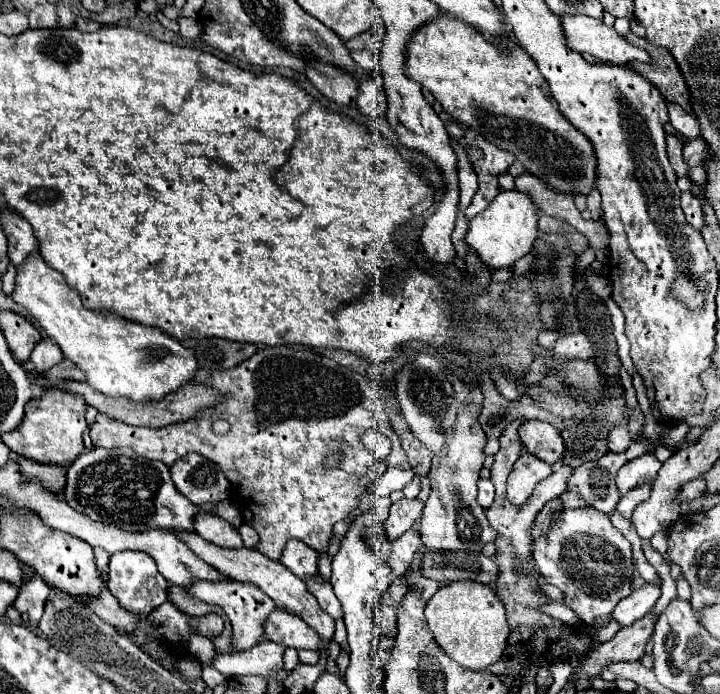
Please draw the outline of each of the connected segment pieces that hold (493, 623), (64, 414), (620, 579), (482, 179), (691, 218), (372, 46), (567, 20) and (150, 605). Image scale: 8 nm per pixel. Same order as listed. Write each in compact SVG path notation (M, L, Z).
M462 580L442 586L426 604L426 620L440 648L466 670L486 670L506 654L510 626L506 622L504 604L486 584Z
M48 388L38 398L32 398L26 404L26 416L14 432L6 432L2 440L8 444L8 448L14 454L22 454L26 458L32 458L42 464L58 464L66 466L80 456L84 442L82 432L86 430L86 402L82 396L60 390L60 388Z
M568 508L550 534L536 540L534 560L542 578L562 590L562 602L574 610L584 624L592 624L602 616L612 616L614 606L632 594L634 564L630 542L612 526L606 514L594 508Z
M468 130L464 136L464 144L468 146L476 146L484 152L484 160L482 162L472 162L472 168L478 178L478 190L472 198L472 204L466 208L466 218L474 218L476 214L480 214L482 210L486 210L486 206L490 204L490 200L494 200L499 192L498 177L500 174L506 174L508 166L516 160L510 152L500 150L496 144L490 144L490 141L476 136L473 130Z
M682 192L682 210L686 214L686 220L696 230L704 228L704 212L702 212L702 202L698 196L694 196L692 192Z
M384 24L374 26L372 30L352 38L346 42L350 50L370 50L370 52L380 52L382 50L382 38L384 38Z
M560 16L562 32L570 50L580 54L592 54L598 60L610 64L628 64L632 60L648 62L650 56L632 44L628 44L622 36L616 34L614 28L606 28L602 20L590 16Z
M126 550L126 552L112 554L108 574L110 574L110 580L108 580L110 592L118 598L120 606L132 614L148 614L168 600L168 582L158 572L156 562L146 552Z

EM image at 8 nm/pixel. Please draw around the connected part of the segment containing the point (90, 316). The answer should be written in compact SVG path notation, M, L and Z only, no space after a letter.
M34 250L20 266L16 266L16 284L14 284L12 300L30 312L30 316L44 328L46 336L52 338L60 346L64 358L72 360L86 374L86 382L102 394L126 396L134 402L144 404L148 398L160 400L166 394L176 392L182 384L190 382L198 370L194 350L184 348L176 338L172 338L164 330L128 322L126 318L120 318L112 312L96 312L96 310L86 308L82 304L80 294L72 290L64 282L64 278L44 262L38 250Z

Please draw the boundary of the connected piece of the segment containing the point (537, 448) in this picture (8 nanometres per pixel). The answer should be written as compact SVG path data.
M530 420L528 424L522 424L518 432L526 452L530 452L532 456L538 456L546 464L556 464L562 460L564 442L560 432L552 424Z

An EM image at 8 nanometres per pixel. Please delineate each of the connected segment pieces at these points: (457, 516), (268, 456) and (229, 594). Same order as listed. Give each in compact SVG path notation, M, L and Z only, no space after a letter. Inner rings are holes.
M418 356L410 366L398 372L396 380L396 396L410 430L434 454L428 474L430 496L420 520L422 544L434 552L480 552L484 544L498 538L498 532L488 524L484 508L476 502L476 482L486 458L486 434L478 422L482 392L468 388L434 356Z
M264 346L250 360L238 364L238 368L230 368L226 372L206 372L204 368L200 368L194 382L206 384L222 392L224 396L220 404L204 408L198 420L190 418L186 422L170 424L164 428L138 428L98 412L90 430L92 444L102 448L118 448L118 444L126 444L136 454L150 460L160 460L168 466L172 466L176 460L180 460L190 452L198 452L208 460L216 462L224 470L232 488L240 490L240 498L238 498L240 512L244 512L246 524L254 526L256 532L260 534L260 544L256 550L272 560L280 560L284 546L290 538L298 538L306 542L316 552L328 550L328 538L332 534L332 526L354 510L360 494L368 488L368 485L384 474L386 468L402 468L402 470L410 468L400 438L390 426L388 410L384 406L386 392L374 388L370 380L352 372L350 368L344 368L334 360L320 356L312 350L294 348L294 346ZM210 418L228 420L230 432L224 436L214 434L212 430L214 420ZM370 429L378 430L384 438L392 442L392 452L385 460L376 460L362 440L364 432ZM328 454L342 454L342 462L338 464L338 468L324 468L324 460Z
M196 580L192 586L190 586L190 594L196 596L198 600L202 602L208 602L208 604L216 604L220 608L224 608L226 616L230 618L232 622L232 646L234 646L234 652L244 652L244 650L250 650L254 648L260 640L262 640L262 626L264 626L264 620L266 616L276 610L276 604L260 590L256 588L254 584L244 584L244 582L236 582L236 580L230 580L230 582L206 582L206 580Z

